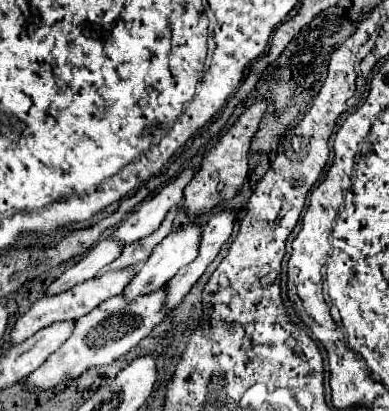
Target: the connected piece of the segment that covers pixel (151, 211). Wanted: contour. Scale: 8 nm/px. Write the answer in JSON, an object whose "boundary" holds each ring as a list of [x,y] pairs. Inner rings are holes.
{"boundary":[[[185,168],[175,180],[173,184],[163,186],[157,194],[153,194],[147,202],[141,202],[137,206],[135,212],[131,212],[131,216],[127,216],[119,228],[113,232],[115,238],[123,240],[125,244],[131,244],[135,240],[141,240],[145,236],[149,236],[151,232],[155,232],[159,228],[159,224],[163,222],[165,214],[169,212],[171,206],[179,204],[183,200],[183,188],[189,184],[189,180],[193,178],[193,168]]]}

